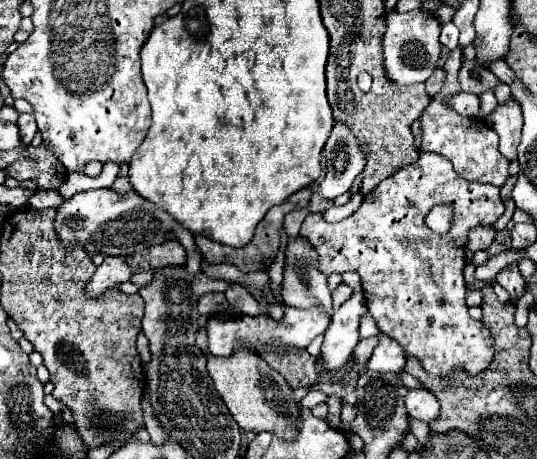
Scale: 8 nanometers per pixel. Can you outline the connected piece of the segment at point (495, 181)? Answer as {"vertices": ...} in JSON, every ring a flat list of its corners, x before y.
{"vertices":[[457,47,449,53,445,61,445,67,443,67,445,83,441,91,431,99,429,107,421,113,421,131,423,131,421,151,431,151,447,157,453,163,455,171,467,181,503,187,505,181,509,179,509,159,505,159,499,153,499,135,481,119,461,117,455,109,449,107,449,97,461,91,459,79,457,79,461,63,463,63,463,47]]}

